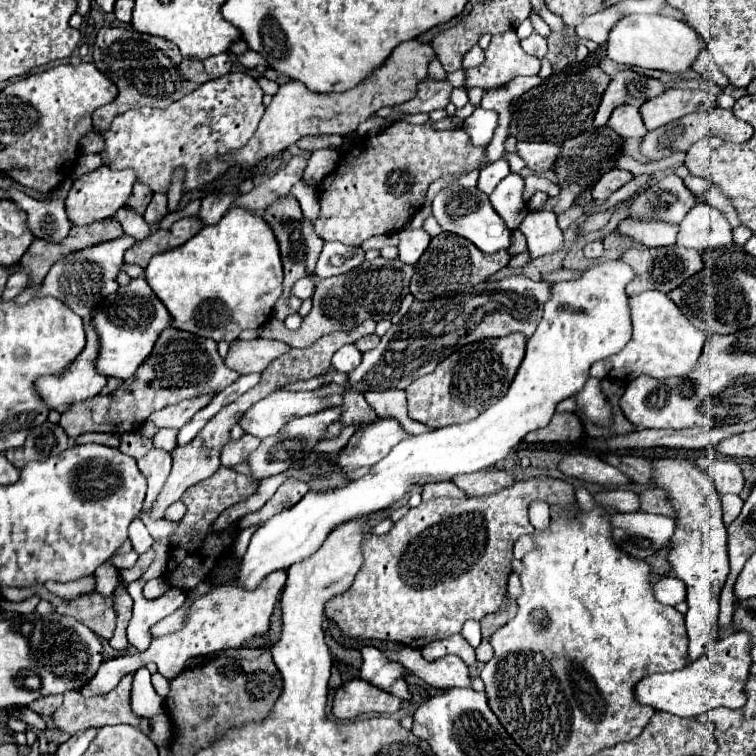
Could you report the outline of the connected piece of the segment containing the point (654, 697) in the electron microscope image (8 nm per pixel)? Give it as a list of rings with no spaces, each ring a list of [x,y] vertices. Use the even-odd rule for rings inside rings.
[[[738,631],[720,639],[698,661],[672,673],[656,673],[644,677],[636,685],[636,699],[656,711],[666,711],[678,717],[698,717],[716,707],[740,709],[746,703],[744,685],[750,677],[750,633]]]

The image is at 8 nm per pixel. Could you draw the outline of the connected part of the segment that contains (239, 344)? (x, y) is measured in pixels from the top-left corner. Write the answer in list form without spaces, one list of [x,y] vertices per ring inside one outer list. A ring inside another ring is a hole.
[[[254,339],[254,341],[236,341],[230,343],[230,351],[226,355],[226,365],[240,375],[246,373],[262,373],[274,359],[282,353],[288,353],[290,345],[274,339]]]

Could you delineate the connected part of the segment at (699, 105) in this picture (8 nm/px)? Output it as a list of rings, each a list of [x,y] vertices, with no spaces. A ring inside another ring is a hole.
[[[666,89],[662,95],[646,101],[640,107],[646,129],[658,129],[664,123],[676,121],[688,113],[710,111],[716,105],[714,97],[708,91],[684,91],[684,89]]]

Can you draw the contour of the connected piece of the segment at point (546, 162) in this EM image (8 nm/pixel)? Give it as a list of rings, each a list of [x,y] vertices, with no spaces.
[[[518,143],[518,155],[526,161],[526,167],[534,173],[544,173],[554,167],[554,161],[558,159],[558,145],[554,143]]]

